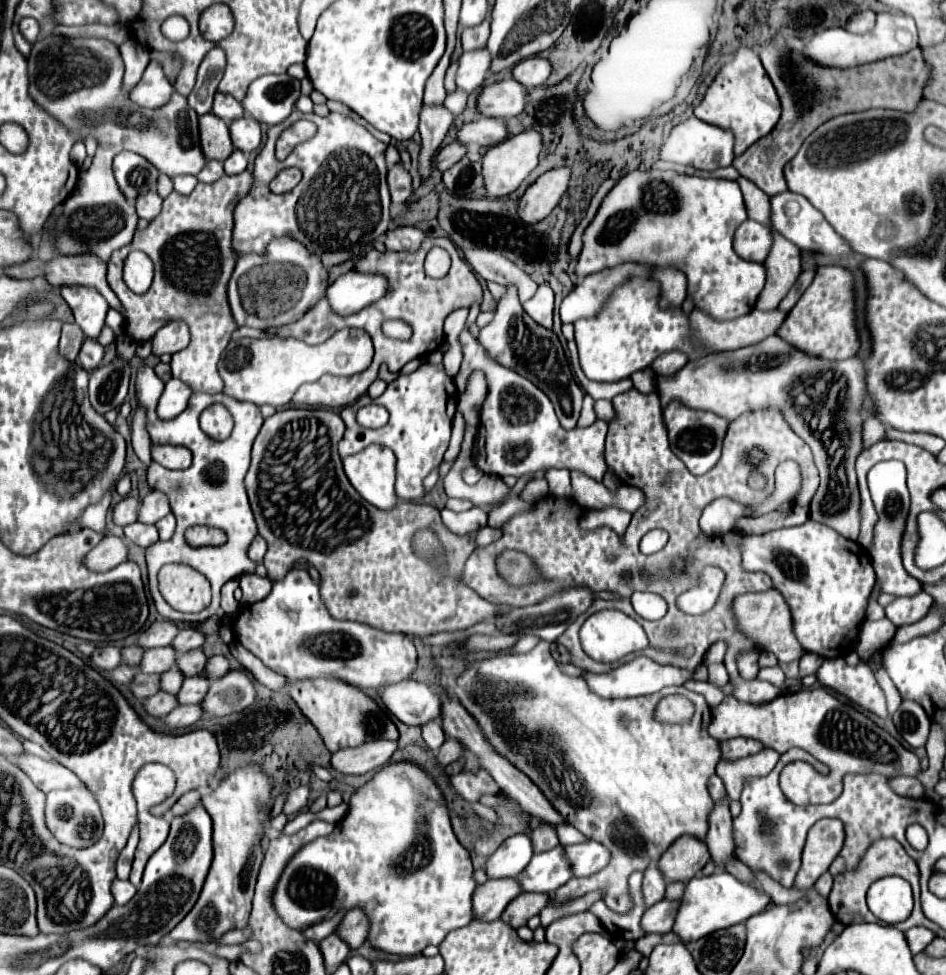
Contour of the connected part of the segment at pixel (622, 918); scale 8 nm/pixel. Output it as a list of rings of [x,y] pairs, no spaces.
[[[642,872],[630,874],[630,900],[632,908],[626,914],[618,914],[610,910],[602,900],[594,902],[590,906],[590,912],[602,922],[604,930],[612,938],[622,938],[622,940],[638,940],[642,938],[642,928],[640,928],[640,918],[644,914],[644,902],[642,902]]]

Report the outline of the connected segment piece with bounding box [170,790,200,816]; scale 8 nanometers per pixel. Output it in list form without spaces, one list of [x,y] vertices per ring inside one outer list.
[[[186,792],[184,796],[180,796],[180,800],[170,808],[172,816],[182,816],[186,812],[190,812],[194,806],[200,804],[200,792]]]

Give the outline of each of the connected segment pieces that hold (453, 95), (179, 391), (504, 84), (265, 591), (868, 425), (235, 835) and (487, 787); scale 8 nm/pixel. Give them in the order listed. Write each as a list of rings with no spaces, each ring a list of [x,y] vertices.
[[[456,88],[454,92],[448,92],[448,96],[444,100],[444,106],[448,110],[452,110],[454,116],[458,116],[466,108],[466,92],[462,88]]]
[[[170,378],[166,382],[166,388],[164,388],[160,402],[158,402],[158,416],[160,418],[178,416],[186,408],[190,394],[192,394],[192,390],[186,382],[180,382],[178,378]]]
[[[512,78],[484,86],[476,100],[478,112],[488,118],[518,116],[524,110],[524,104],[526,104],[524,86],[520,86]]]
[[[244,574],[240,578],[240,588],[242,588],[242,602],[254,604],[270,594],[272,582],[268,578],[260,578],[256,574]]]
[[[870,414],[864,416],[864,428],[862,428],[862,450],[868,450],[872,444],[884,438],[884,426]]]
[[[248,766],[228,774],[216,790],[202,798],[202,806],[212,818],[214,858],[198,902],[188,912],[188,916],[170,932],[172,940],[210,944],[220,940],[220,936],[228,930],[244,928],[248,924],[256,876],[264,858],[260,838],[264,834],[264,822],[270,820],[270,792],[272,782],[262,772],[262,768]]]
[[[482,768],[478,772],[462,770],[460,774],[452,776],[452,786],[468,802],[476,802],[484,794],[496,796],[498,790],[500,790],[498,784],[494,782],[494,778],[490,778],[490,774],[486,774],[486,770],[482,770]]]

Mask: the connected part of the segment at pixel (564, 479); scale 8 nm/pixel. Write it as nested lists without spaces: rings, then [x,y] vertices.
[[[546,470],[546,480],[550,486],[550,494],[556,496],[572,496],[572,486],[570,486],[570,470]]]

